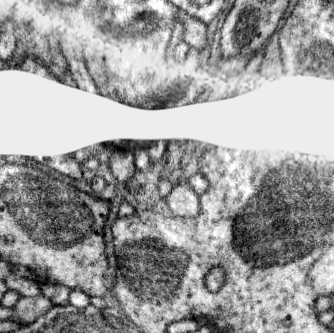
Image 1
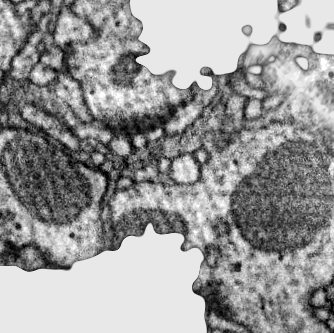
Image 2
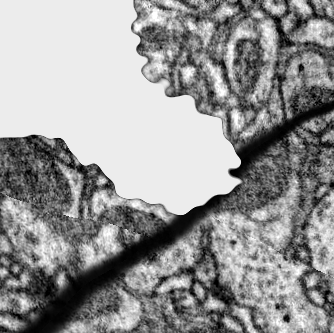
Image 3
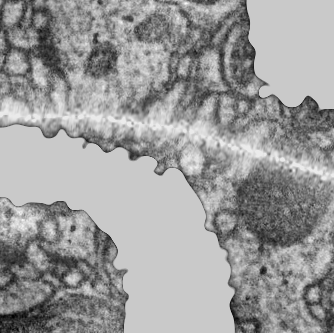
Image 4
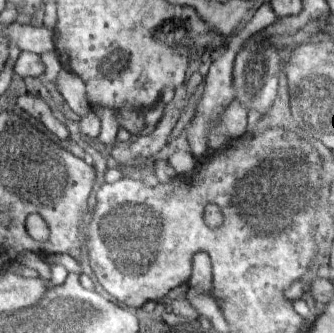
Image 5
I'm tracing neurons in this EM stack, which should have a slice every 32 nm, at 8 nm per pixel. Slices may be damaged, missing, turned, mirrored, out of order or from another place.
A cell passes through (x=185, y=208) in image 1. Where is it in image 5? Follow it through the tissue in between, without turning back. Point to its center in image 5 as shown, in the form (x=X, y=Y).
(x=184, y=163)

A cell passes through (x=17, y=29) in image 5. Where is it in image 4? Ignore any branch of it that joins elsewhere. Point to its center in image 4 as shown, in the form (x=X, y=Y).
(x=22, y=39)

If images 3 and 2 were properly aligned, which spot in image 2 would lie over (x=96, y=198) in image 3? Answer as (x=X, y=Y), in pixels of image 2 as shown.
(x=117, y=199)

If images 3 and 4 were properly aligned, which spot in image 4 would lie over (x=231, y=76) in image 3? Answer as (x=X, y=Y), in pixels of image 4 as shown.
(x=227, y=64)

